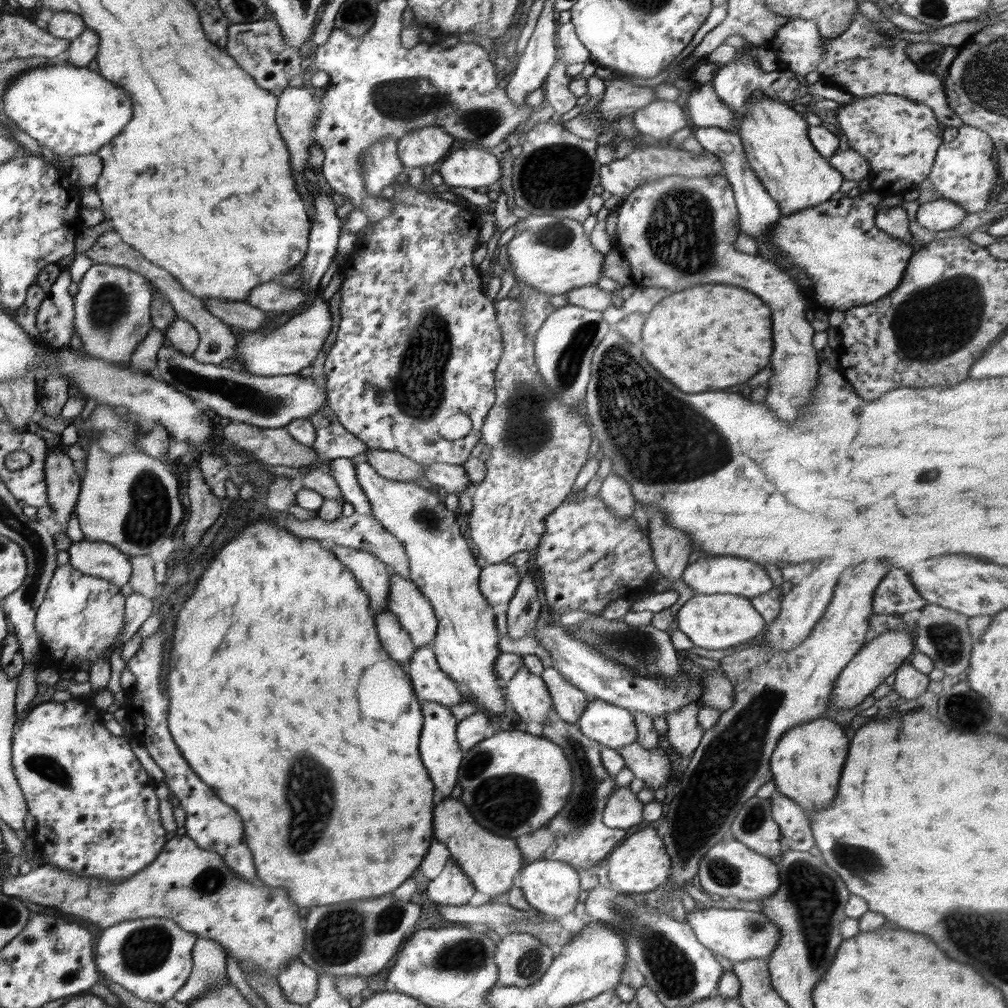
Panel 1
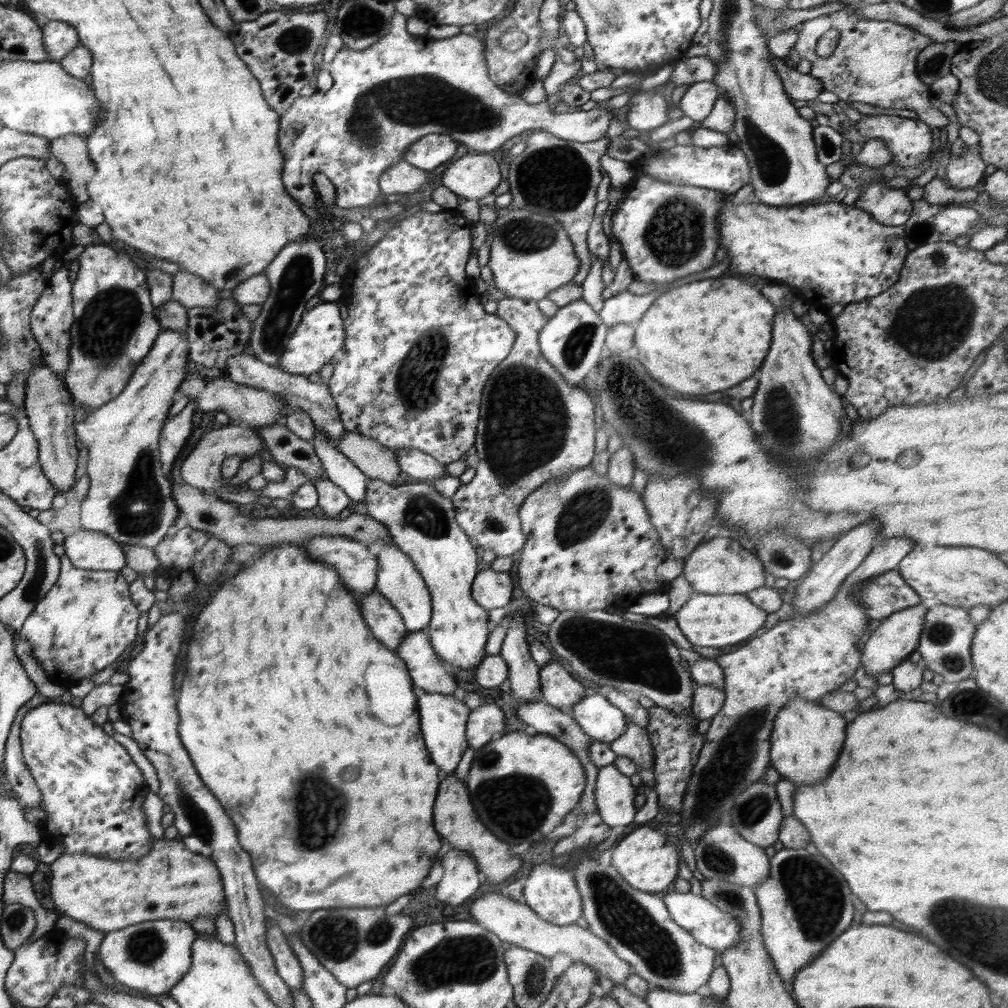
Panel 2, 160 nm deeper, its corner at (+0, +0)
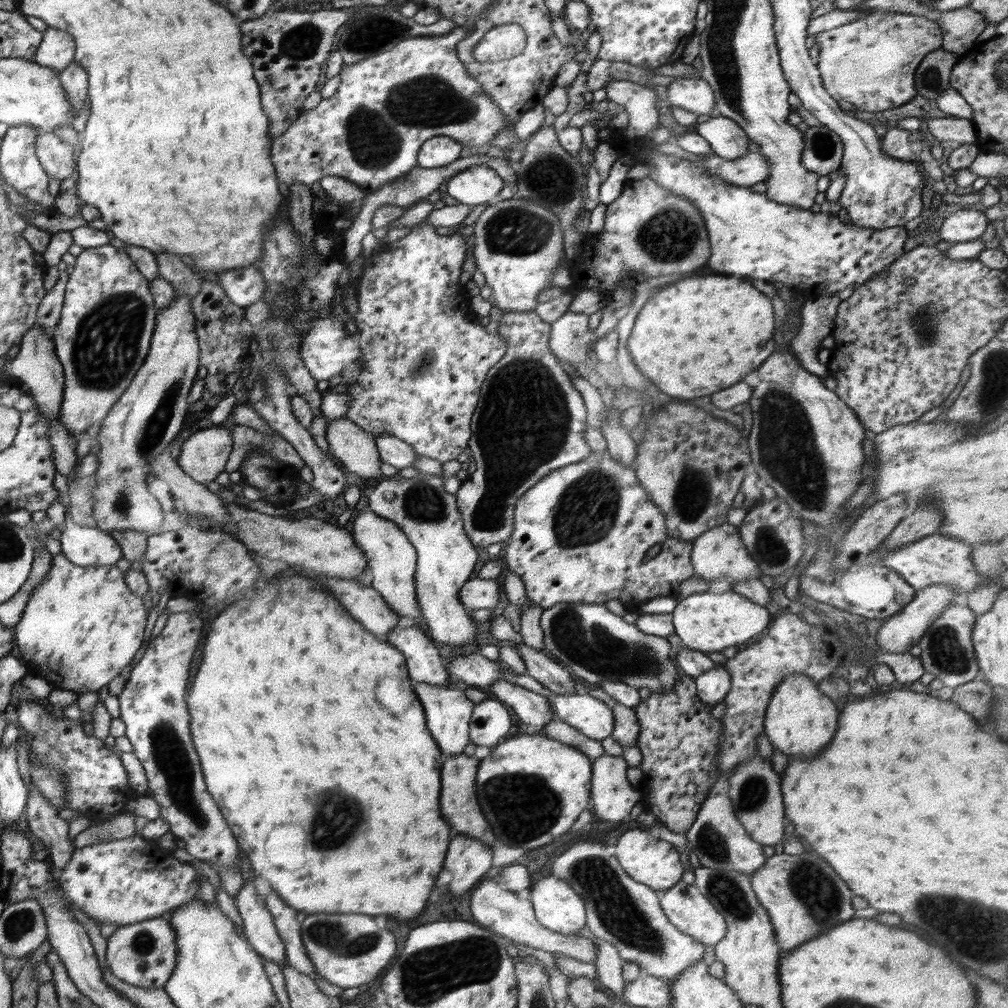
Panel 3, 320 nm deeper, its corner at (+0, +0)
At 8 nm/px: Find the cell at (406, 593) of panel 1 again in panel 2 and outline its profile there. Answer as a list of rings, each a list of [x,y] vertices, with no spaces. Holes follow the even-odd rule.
[[[378,542],[375,551],[378,563],[375,590],[385,596],[395,610],[402,615],[408,630],[422,631],[422,628],[430,622],[432,614],[431,594],[422,576],[409,556],[403,553],[395,543],[382,545]]]

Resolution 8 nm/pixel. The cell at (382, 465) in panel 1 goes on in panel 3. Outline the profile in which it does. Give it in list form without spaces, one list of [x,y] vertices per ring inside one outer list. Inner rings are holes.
[[[345,416],[338,420],[327,419],[325,431],[329,451],[350,473],[364,478],[382,475],[382,460],[370,431],[366,432]]]

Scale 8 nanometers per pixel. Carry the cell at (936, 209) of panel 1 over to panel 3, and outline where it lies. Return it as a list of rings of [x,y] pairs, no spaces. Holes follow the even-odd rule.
[[[960,209],[948,215],[940,227],[941,240],[968,242],[981,237],[988,224],[982,211]]]

